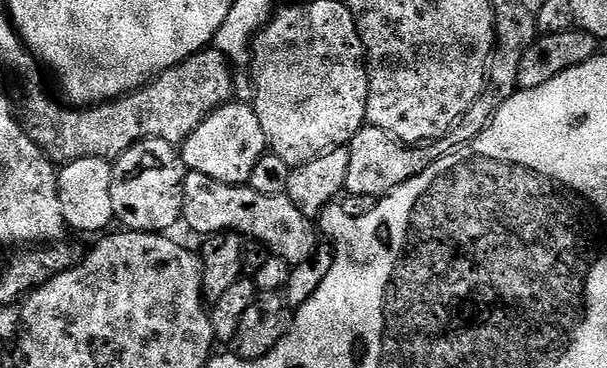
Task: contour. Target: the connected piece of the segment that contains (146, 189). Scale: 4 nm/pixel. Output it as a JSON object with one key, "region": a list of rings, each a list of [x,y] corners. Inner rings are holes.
{"region":[[[164,139],[137,141],[113,162],[110,170],[114,221],[123,230],[165,234],[182,221],[182,188],[188,170],[179,146]]]}

